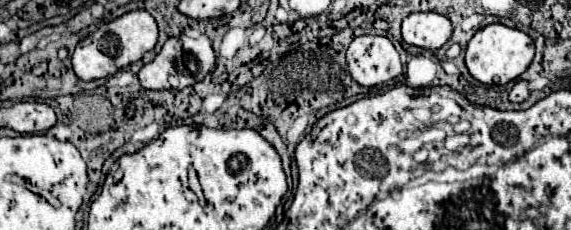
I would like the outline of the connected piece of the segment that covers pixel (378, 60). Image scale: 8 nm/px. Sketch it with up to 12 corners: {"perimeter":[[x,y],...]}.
{"perimeter":[[356,37],[346,49],[352,79],[364,87],[402,73],[392,41]]}

